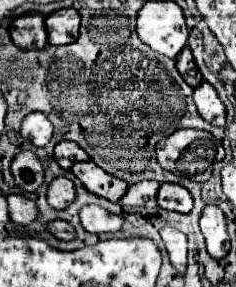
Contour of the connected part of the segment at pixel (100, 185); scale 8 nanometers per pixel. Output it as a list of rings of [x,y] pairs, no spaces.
[[[78,162],[72,168],[72,174],[84,184],[84,188],[100,198],[106,198],[110,202],[118,202],[122,194],[126,192],[126,182],[120,178],[114,178],[100,170],[94,162]]]

